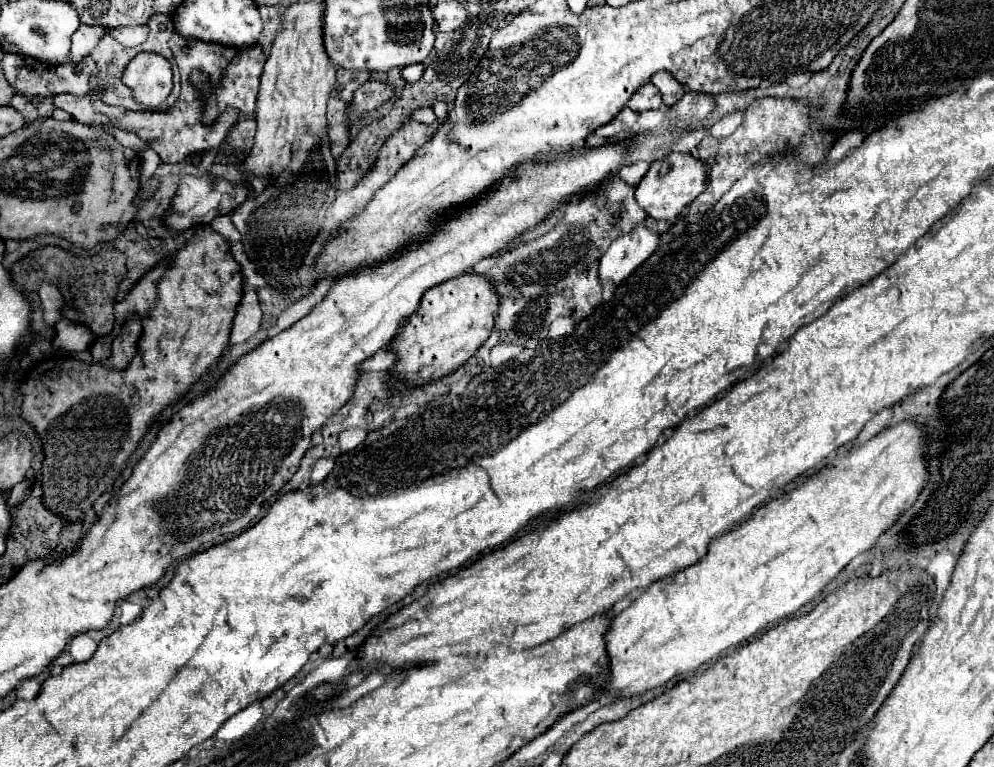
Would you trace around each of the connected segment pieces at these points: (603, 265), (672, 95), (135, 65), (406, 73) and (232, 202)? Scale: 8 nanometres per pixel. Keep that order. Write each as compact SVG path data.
M638 224L630 234L624 234L624 236L620 236L620 238L616 238L616 240L610 244L610 248L606 250L606 254L600 258L598 278L600 278L602 286L610 282L614 288L618 288L644 260L648 260L648 256L652 256L652 252L654 252L656 246L658 246L658 240L660 240L660 236L654 234L654 232L650 232L644 224Z
M656 72L650 82L662 92L662 100L666 106L676 104L684 96L684 86L676 78L672 78L670 72Z
M140 52L122 72L122 82L134 86L140 96L152 96L152 90L172 90L172 66L156 52Z
M416 64L416 66L408 66L408 68L402 68L400 70L400 74L402 74L402 78L404 78L404 82L408 82L408 84L414 84L414 82L418 82L420 78L422 78L422 72L424 72L424 66L420 68L422 64Z
M184 176L180 180L180 188L174 196L172 212L166 218L166 224L174 230L188 230L188 228L202 228L208 226L216 216L232 212L242 200L246 198L246 188L232 186L224 178L208 178L208 176Z

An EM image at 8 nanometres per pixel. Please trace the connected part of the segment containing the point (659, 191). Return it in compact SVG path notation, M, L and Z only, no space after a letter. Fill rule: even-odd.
M670 154L664 160L652 162L644 178L640 180L636 188L636 200L638 204L648 212L648 216L656 220L672 222L696 196L700 196L706 188L706 164L696 160L690 154Z

